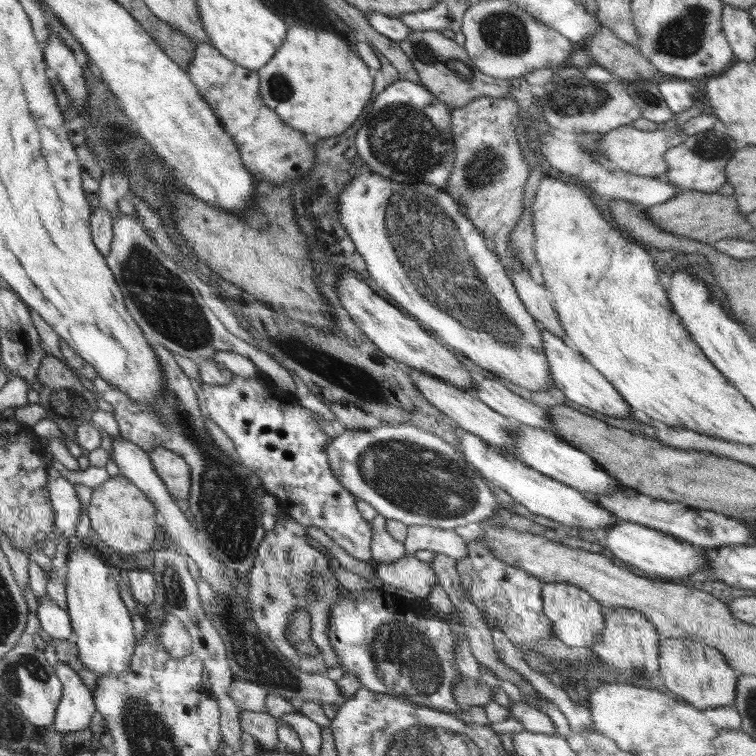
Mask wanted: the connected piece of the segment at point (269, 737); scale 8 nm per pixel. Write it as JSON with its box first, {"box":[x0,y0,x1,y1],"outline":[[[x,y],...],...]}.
{"box":[239,709,280,751],"outline":[[[240,709],[239,721],[241,730],[251,734],[256,739],[260,749],[266,751],[276,750],[274,748],[279,743],[277,727],[280,725],[280,720],[265,712],[255,713]]]}

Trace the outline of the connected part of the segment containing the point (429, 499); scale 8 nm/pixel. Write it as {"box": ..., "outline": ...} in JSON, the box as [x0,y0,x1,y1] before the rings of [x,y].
{"box":[325,424,500,529],"outline":[[[410,424],[362,431],[346,429],[331,443],[327,442],[325,451],[334,478],[387,519],[407,525],[456,529],[472,522],[484,522],[500,510],[496,496],[484,484],[478,470],[464,460],[462,452],[456,452],[435,434]]]}

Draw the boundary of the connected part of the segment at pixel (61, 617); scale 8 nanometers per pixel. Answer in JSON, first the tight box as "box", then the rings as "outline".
{"box":[36,597,73,640],"outline":[[[40,597],[36,610],[40,628],[47,632],[52,640],[66,640],[73,633],[73,626],[67,610],[60,608],[48,597]]]}

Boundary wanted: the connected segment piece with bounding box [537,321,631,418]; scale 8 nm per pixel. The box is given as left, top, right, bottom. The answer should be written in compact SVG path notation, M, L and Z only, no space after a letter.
M540 321L537 325L541 330L543 347L546 353L547 363L550 365L553 384L561 390L568 400L576 405L585 406L594 412L612 418L628 418L631 414L631 406L624 400L624 397L612 386L606 377L598 372L585 357L577 351L573 345L568 346L561 338L554 336L546 330Z

